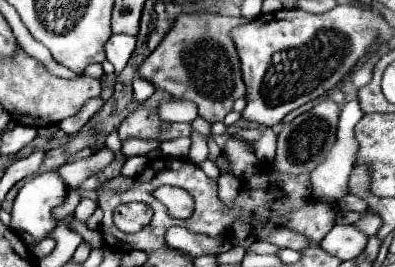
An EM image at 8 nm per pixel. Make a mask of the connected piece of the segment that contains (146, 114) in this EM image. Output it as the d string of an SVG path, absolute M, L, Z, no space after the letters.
M156 91L146 103L140 105L140 109L136 109L132 115L128 115L122 121L120 129L118 129L120 141L132 139L132 137L138 137L138 139L154 139L158 135L158 131L160 131L160 119L156 115L156 109L166 99L170 99L168 93Z

